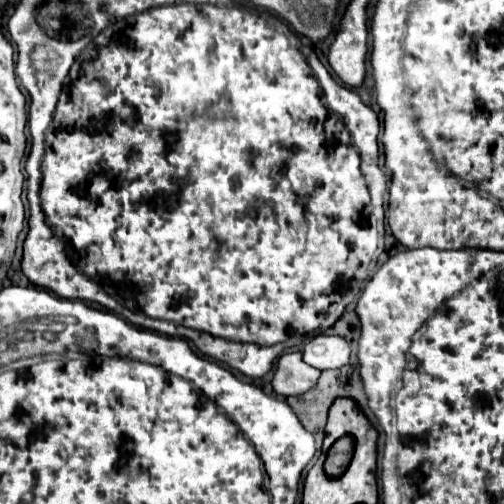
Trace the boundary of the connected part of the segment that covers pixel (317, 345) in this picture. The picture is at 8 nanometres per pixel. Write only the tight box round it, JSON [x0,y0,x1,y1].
[303,334,349,370]

